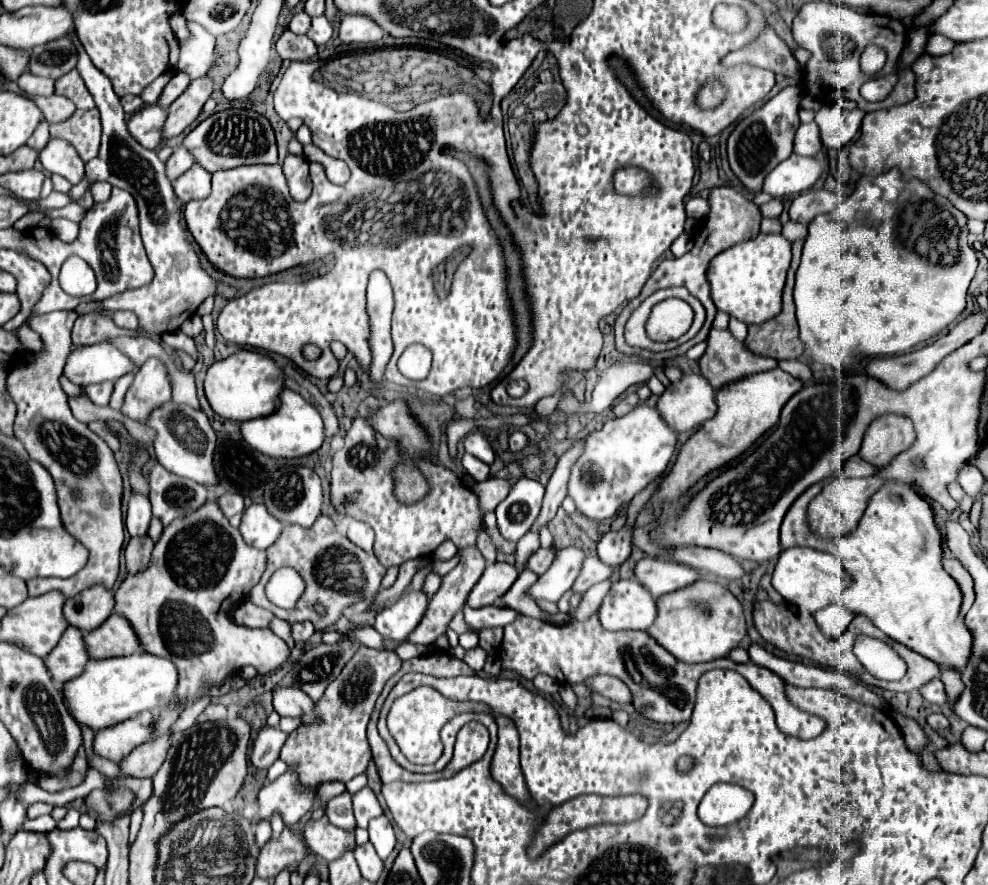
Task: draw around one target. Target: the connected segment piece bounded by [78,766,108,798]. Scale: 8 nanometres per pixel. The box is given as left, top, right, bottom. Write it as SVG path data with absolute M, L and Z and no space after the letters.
M88 766L84 782L78 786L78 790L80 790L80 798L84 798L86 794L90 794L94 788L104 788L106 782L108 782L108 778L106 778L102 772L98 772L96 768L90 768L90 766Z

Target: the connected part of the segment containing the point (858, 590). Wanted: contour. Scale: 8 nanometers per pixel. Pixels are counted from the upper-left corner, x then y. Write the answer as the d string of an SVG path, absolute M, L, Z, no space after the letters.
M824 480L820 484L810 486L788 510L788 516L784 516L780 540L782 548L792 546L806 546L820 552L830 552L838 558L838 562L846 568L846 572L854 578L854 584L848 586L848 590L840 596L840 604L848 608L854 614L866 616L878 630L882 630L888 638L904 644L906 648L922 654L928 660L934 660L940 664L940 668L950 670L964 670L964 664L968 664L968 656L972 652L972 632L964 624L962 608L962 592L954 578L950 578L942 568L942 536L934 524L934 514L928 502L924 502L918 492L902 482L886 482L868 502L866 514L862 516L856 532L852 532L844 540L822 540L816 534L810 532L806 524L806 508L808 502L826 486L830 480Z

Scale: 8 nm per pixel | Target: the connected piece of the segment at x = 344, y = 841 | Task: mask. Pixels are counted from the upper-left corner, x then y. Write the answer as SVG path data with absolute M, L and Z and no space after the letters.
M322 816L318 820L310 818L304 826L304 836L306 836L310 850L326 862L340 858L342 852L354 842L348 832L330 824L330 820L326 816Z

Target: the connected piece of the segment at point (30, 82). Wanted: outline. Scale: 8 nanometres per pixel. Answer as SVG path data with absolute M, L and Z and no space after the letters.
M24 72L16 80L16 84L20 86L20 90L24 94L30 94L30 96L52 96L54 94L54 80L52 78L40 78L30 72Z

